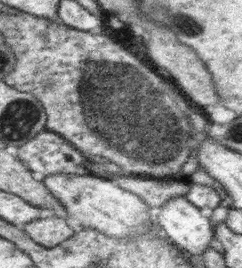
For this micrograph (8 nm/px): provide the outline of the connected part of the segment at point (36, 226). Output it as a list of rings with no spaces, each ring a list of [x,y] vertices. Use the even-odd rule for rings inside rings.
[[[55,215],[47,219],[38,219],[23,226],[31,238],[45,248],[57,248],[76,234],[63,215]]]

